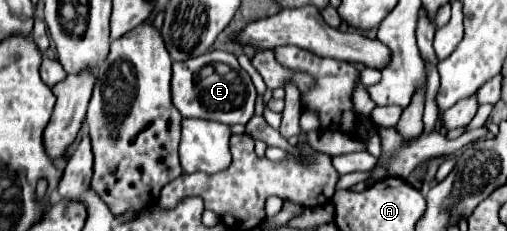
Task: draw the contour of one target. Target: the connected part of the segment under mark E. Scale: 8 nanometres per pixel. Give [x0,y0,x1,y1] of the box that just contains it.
[171,51,257,125]

